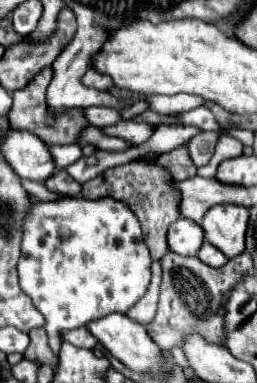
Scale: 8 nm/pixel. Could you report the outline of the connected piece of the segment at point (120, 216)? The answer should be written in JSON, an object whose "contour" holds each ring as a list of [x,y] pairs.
{"contour":[[[59,198],[29,206],[17,270],[21,288],[47,320],[49,346],[57,357],[61,330],[81,328],[111,312],[125,314],[151,282],[151,258],[139,220],[113,198]]]}

